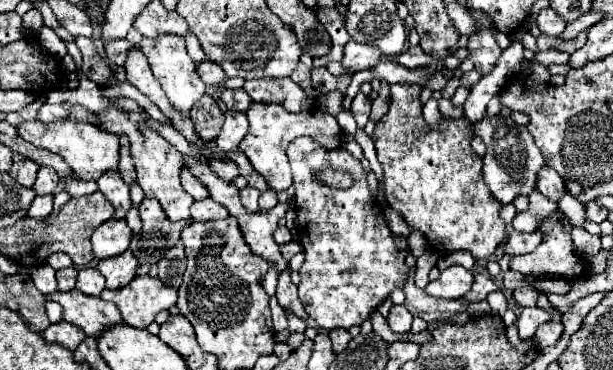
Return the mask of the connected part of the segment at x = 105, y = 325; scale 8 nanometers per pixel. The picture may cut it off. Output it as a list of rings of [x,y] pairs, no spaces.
[[[78,289],[68,293],[56,291],[48,295],[48,301],[56,301],[64,307],[64,321],[80,327],[88,337],[100,337],[100,333],[112,329],[114,325],[124,325],[116,305],[102,301],[100,297],[88,297]]]

